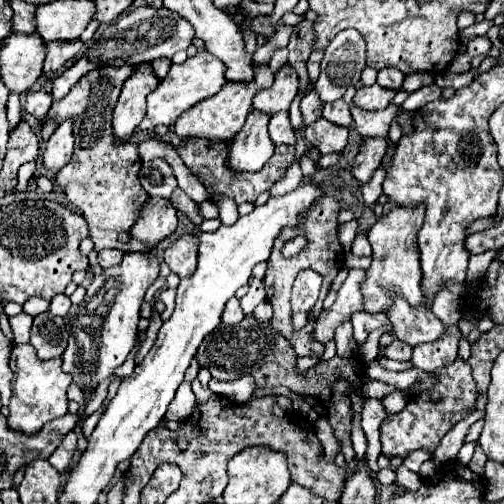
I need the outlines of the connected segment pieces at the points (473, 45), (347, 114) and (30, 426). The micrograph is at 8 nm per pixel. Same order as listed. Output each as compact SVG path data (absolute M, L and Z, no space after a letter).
M475 36L469 40L469 46L467 46L467 54L469 58L473 56L483 56L487 54L487 50L491 48L491 40L487 36Z
M337 100L337 102L325 104L323 118L333 122L333 124L339 124L339 126L351 126L351 122L353 122L349 104L345 104L345 100Z
M15 344L11 352L11 370L13 370L13 394L9 402L9 426L25 432L25 434L37 434L47 422L61 418L67 414L67 386L71 384L71 374L65 374L61 370L63 358L49 358L41 360L35 354L35 348L31 344Z

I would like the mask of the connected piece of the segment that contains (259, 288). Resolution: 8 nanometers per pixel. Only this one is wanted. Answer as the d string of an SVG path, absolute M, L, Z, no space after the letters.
M251 278L249 280L249 292L245 294L245 298L241 300L241 308L245 314L251 314L255 310L255 306L259 302L263 302L267 296L265 296L265 284L259 280L259 278Z

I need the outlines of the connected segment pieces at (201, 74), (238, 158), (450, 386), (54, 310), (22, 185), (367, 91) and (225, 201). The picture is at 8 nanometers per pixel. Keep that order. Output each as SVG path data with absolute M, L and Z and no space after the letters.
M201 50L195 56L187 58L183 64L173 64L169 74L147 96L147 116L139 124L139 128L145 130L145 132L151 132L161 124L173 126L175 120L181 116L181 112L195 106L199 100L215 96L223 88L223 84L227 82L223 72L225 72L225 64L221 64L221 60L217 60L213 54L209 54L205 50Z
M251 110L247 122L233 138L229 148L229 166L235 172L255 172L261 170L263 164L273 154L273 140L269 138L267 126L271 116L259 110Z
M457 358L451 366L445 366L435 372L437 374L437 384L429 392L421 392L413 398L407 400L407 406L403 412L389 416L381 424L381 444L383 444L383 456L387 458L405 458L409 452L425 448L433 452L441 438L459 422L463 420L471 410L475 410L475 398L477 398L477 388L475 380L471 376L469 362L463 362Z
M57 294L57 296L51 300L49 312L51 312L51 314L65 316L65 314L69 312L69 306L71 306L71 300L69 300L69 296L65 296L65 294Z
M31 161L22 165L18 171L18 183L15 192L22 193L27 191L27 184L34 175L36 169L36 161Z
M379 84L373 86L361 86L357 88L357 94L353 96L353 104L363 108L363 110L383 110L389 106L389 102L393 100L397 92L383 88Z
M215 192L213 194L213 201L218 207L219 218L222 224L231 225L238 220L238 207L233 199Z

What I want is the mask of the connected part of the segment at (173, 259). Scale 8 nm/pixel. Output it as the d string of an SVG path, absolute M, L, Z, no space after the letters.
M183 234L165 250L165 264L181 278L191 276L197 268L197 236Z

